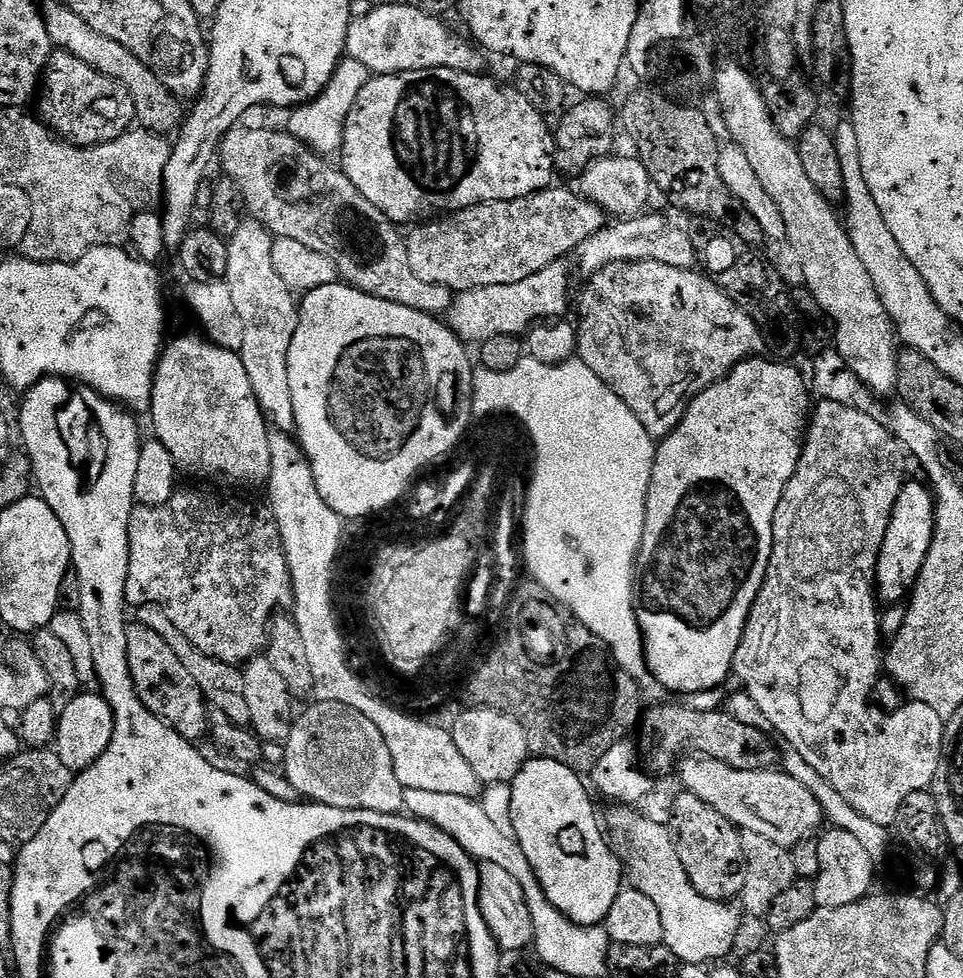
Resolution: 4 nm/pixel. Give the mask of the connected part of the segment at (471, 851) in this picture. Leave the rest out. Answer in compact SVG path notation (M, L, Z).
M409 788L403 789L403 791L405 811L413 819L438 826L444 833L455 838L464 852L472 859L485 865L492 864L498 868L504 868L512 875L510 860L514 860L514 852L522 854L522 848L515 839L506 838L499 832L499 829L487 817L481 803L478 803L473 797L462 795L437 794L428 790L410 790Z

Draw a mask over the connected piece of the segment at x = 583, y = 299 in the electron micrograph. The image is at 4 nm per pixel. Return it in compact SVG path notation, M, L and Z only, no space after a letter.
M618 262L595 272L580 296L578 359L630 406L653 438L669 436L699 392L724 379L743 360L763 353L760 351L766 336L760 325L728 297L717 281L701 275L692 268L666 266L666 262Z

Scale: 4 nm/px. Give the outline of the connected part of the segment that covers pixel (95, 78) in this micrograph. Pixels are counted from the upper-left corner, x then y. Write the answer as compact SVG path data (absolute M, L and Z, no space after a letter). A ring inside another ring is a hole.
M57 51L50 64L51 67L45 71L42 77L44 101L40 104L41 113L39 112L39 115L42 117L43 123L50 126L53 133L59 134L65 141L71 142L73 145L92 148L95 144L114 142L133 127L136 120L134 102L118 81L98 74L98 70L94 70L94 66L86 66L86 62L74 58L69 52Z

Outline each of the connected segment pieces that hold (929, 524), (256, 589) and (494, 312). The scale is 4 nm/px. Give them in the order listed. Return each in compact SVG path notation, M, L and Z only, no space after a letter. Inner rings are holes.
M907 481L896 499L886 538L876 560L875 590L881 605L896 604L911 593L920 576L921 568L929 556L936 526L935 497L925 483ZM904 596L904 597L903 597Z
M176 490L164 505L137 503L128 526L130 560L136 560L129 605L156 604L168 613L174 625L202 654L224 663L243 666L267 649L269 625L274 613L293 607L287 558L281 548L276 522L267 507L226 500L210 492Z
M564 260L546 266L546 270L538 270L538 274L530 274L530 278L522 278L522 282L514 282L506 286L486 286L478 290L461 292L453 299L452 305L446 313L446 323L453 334L459 336L469 345L480 346L484 341L494 338L495 335L520 336L527 333L533 324L551 321L560 318L568 308L568 295L572 292L572 276L568 273L567 263Z

